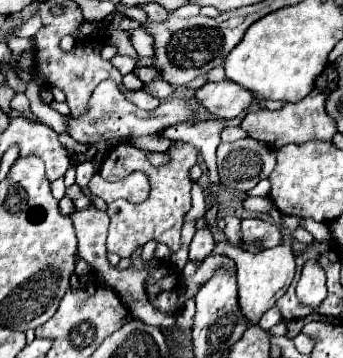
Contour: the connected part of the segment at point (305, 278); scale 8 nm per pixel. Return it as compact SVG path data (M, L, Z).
M308 261L304 265L302 275L298 279L298 285L296 285L296 295L304 305L308 305L312 309L316 309L324 301L324 297L326 297L326 275L316 261Z

